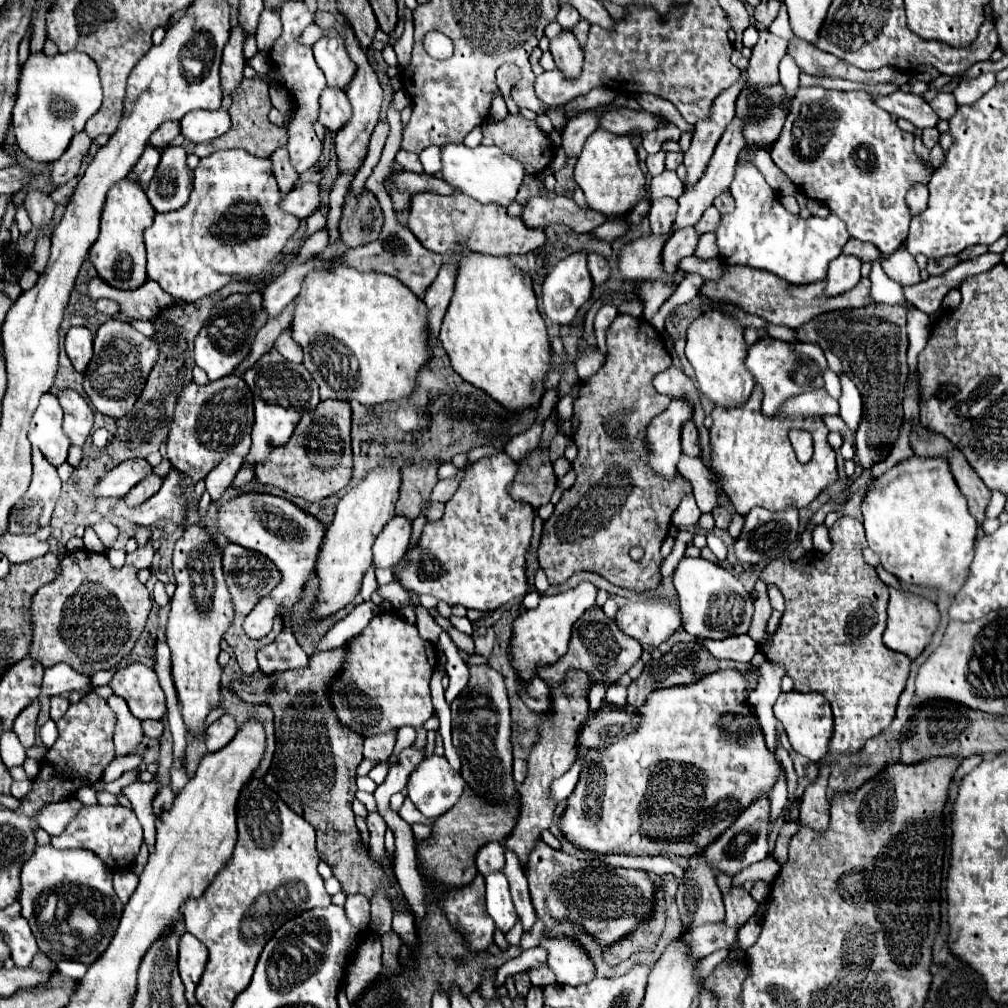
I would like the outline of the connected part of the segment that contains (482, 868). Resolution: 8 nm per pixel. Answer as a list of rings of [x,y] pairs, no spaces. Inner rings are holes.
[[[497,841],[485,843],[483,849],[477,851],[475,863],[481,875],[487,875],[487,871],[501,871],[503,869],[503,845]]]

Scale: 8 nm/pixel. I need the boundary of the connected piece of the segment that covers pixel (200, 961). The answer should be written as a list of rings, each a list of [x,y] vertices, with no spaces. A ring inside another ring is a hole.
[[[183,933],[179,941],[179,975],[183,979],[185,997],[189,1005],[199,1005],[195,999],[195,987],[205,969],[207,955],[207,947],[197,937],[193,937],[191,933]]]

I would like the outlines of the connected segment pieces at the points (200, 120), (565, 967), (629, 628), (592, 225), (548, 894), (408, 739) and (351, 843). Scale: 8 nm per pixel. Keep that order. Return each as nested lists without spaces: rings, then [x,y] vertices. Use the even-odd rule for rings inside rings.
[[[224,97],[217,111],[191,111],[181,119],[181,135],[193,143],[205,143],[221,137],[229,131],[228,109],[232,98]]]
[[[545,933],[539,947],[547,951],[547,967],[555,973],[559,985],[577,987],[595,977],[595,963],[575,937],[549,937]]]
[[[651,597],[619,607],[615,621],[625,635],[637,639],[643,647],[657,647],[683,627],[679,601]]]
[[[529,197],[523,209],[523,221],[527,227],[547,227],[551,223],[565,223],[577,233],[589,233],[597,229],[597,219],[605,219],[603,213],[591,207],[579,207],[571,197]]]
[[[543,841],[535,843],[527,859],[527,881],[537,915],[547,927],[553,921],[571,919],[581,923],[601,943],[617,943],[629,937],[637,925],[651,919],[655,909],[655,883],[643,869],[607,867],[591,859],[577,859],[565,851],[551,849]]]
[[[405,726],[399,729],[393,754],[388,759],[389,766],[395,763],[401,750],[413,745],[416,739],[416,731],[413,727]]]
[[[343,647],[327,651],[327,653],[317,653],[309,657],[309,665],[301,669],[289,669],[289,671],[277,671],[271,677],[261,677],[259,681],[231,681],[233,691],[237,691],[241,697],[251,699],[251,701],[265,701],[273,715],[275,715],[275,735],[277,735],[277,749],[273,755],[273,763],[267,771],[265,783],[279,793],[287,801],[287,805],[305,817],[315,831],[317,831],[317,853],[321,861],[325,861],[331,869],[333,875],[339,879],[343,893],[377,893],[383,891],[383,895],[389,899],[391,907],[395,909],[403,899],[399,897],[397,889],[393,887],[389,875],[381,869],[381,863],[375,861],[369,849],[363,847],[361,835],[355,827],[355,815],[351,809],[351,801],[355,799],[355,769],[363,761],[363,739],[361,735],[355,735],[353,731],[347,731],[347,727],[339,727],[335,723],[335,715],[331,715],[331,709],[327,707],[327,697],[323,695],[323,679],[327,675],[335,675],[343,663]]]

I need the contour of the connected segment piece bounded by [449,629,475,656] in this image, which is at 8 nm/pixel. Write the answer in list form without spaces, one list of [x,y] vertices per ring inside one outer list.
[[[457,629],[449,631],[449,635],[451,635],[451,639],[453,639],[460,651],[464,651],[470,656],[475,654],[475,645],[471,635],[466,635]]]

